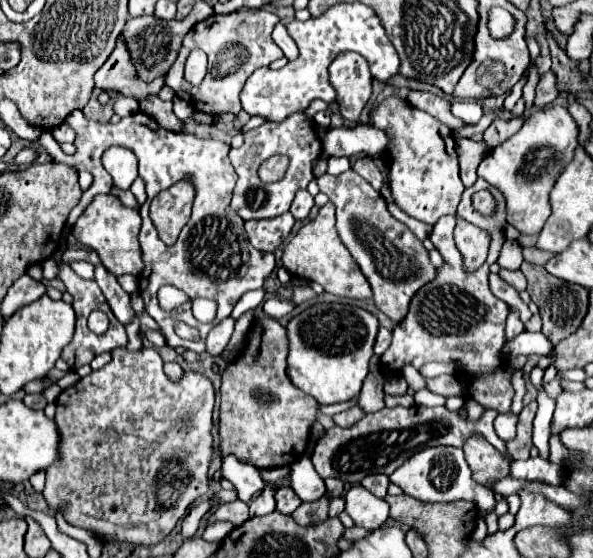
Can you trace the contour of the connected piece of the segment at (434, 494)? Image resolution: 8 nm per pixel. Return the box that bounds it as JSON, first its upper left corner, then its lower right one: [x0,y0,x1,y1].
[389,448,495,516]

